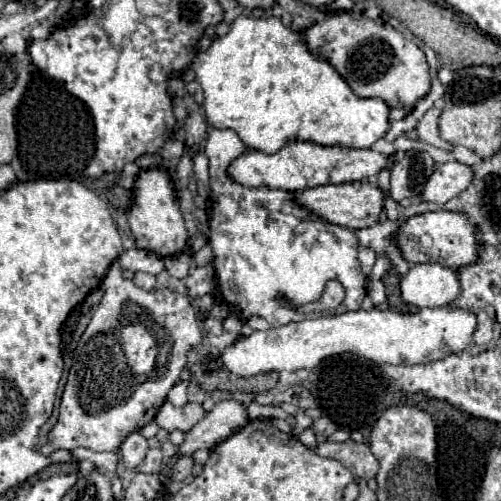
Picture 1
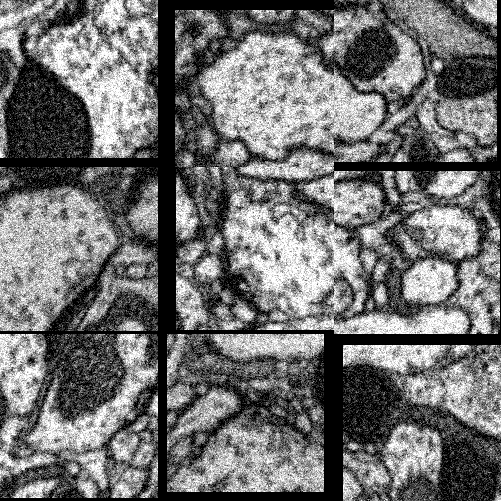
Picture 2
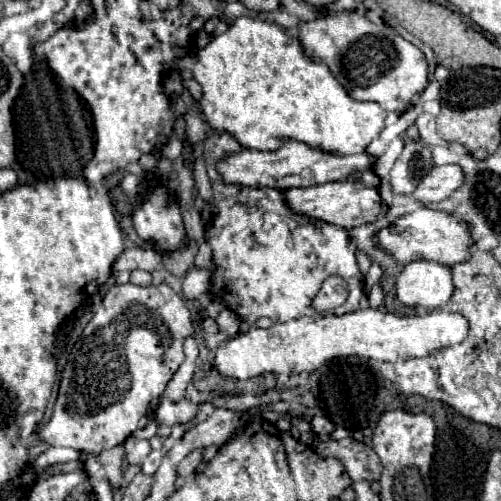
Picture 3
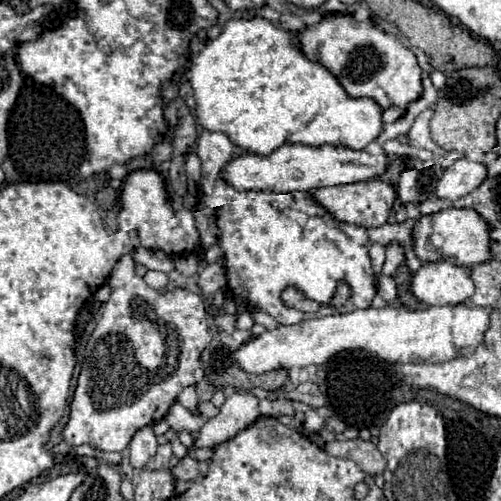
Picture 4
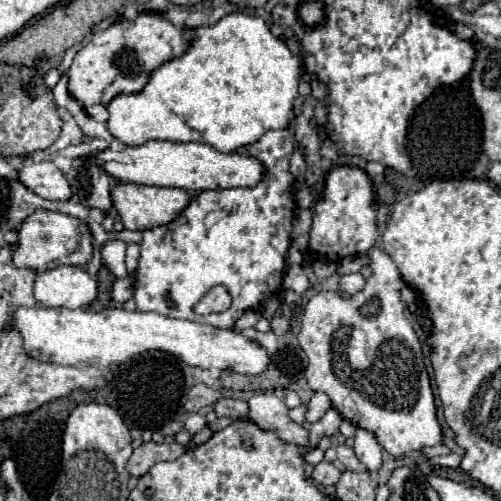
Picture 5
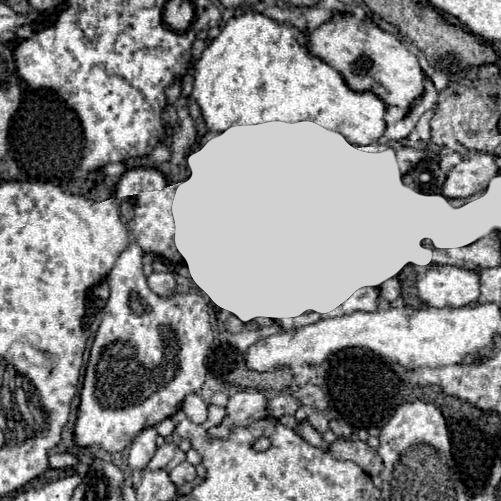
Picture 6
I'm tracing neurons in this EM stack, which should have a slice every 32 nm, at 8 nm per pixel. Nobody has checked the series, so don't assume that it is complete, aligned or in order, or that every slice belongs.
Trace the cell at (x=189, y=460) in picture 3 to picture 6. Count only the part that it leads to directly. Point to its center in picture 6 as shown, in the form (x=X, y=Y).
(x=183, y=473)

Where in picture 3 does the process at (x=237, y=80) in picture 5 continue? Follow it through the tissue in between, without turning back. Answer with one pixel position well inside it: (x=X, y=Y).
(x=256, y=84)

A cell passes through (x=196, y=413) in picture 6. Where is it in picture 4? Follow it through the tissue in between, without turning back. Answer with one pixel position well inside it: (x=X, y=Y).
(x=188, y=397)

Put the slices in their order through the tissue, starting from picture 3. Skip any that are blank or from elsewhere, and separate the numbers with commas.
3, 2, 1, 4, 5, 6

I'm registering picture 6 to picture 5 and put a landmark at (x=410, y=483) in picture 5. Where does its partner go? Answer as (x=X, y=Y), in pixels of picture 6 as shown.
(x=100, y=482)

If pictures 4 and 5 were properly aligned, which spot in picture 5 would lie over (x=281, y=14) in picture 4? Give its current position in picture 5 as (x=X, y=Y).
(x=210, y=12)

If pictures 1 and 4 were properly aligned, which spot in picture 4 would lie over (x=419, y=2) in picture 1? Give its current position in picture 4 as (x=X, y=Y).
(x=410, y=4)

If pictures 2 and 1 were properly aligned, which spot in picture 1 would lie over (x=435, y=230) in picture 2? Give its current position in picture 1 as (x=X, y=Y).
(x=428, y=235)

